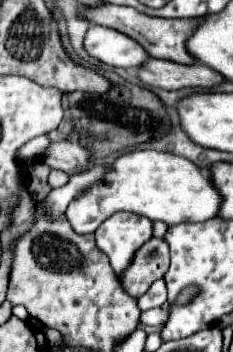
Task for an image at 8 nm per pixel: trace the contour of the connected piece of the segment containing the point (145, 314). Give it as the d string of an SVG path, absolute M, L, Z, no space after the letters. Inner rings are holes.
M162 309L142 311L140 323L142 325L162 325L162 323L166 323L166 317L168 317L168 311L162 311Z

